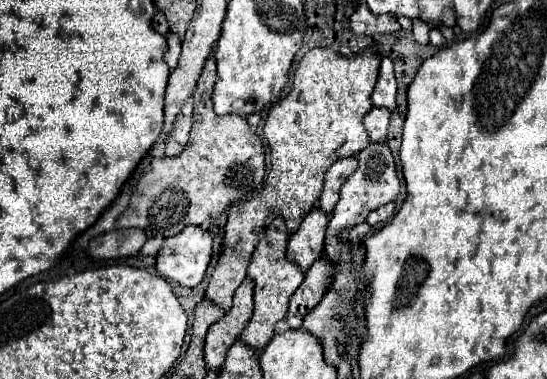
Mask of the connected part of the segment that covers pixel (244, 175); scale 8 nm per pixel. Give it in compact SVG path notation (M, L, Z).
M208 56L204 70L200 74L200 80L194 90L194 112L192 112L192 130L190 130L190 142L184 146L184 150L178 156L154 156L150 162L150 170L146 170L130 194L128 208L120 214L116 220L116 228L142 228L146 230L148 238L168 238L178 234L184 226L190 224L202 224L208 218L218 218L220 212L226 210L228 204L234 202L234 198L240 198L242 192L248 192L252 186L254 190L262 186L264 182L264 146L262 140L250 130L250 124L236 114L218 116L212 110L212 86L216 82L216 60L214 56Z

